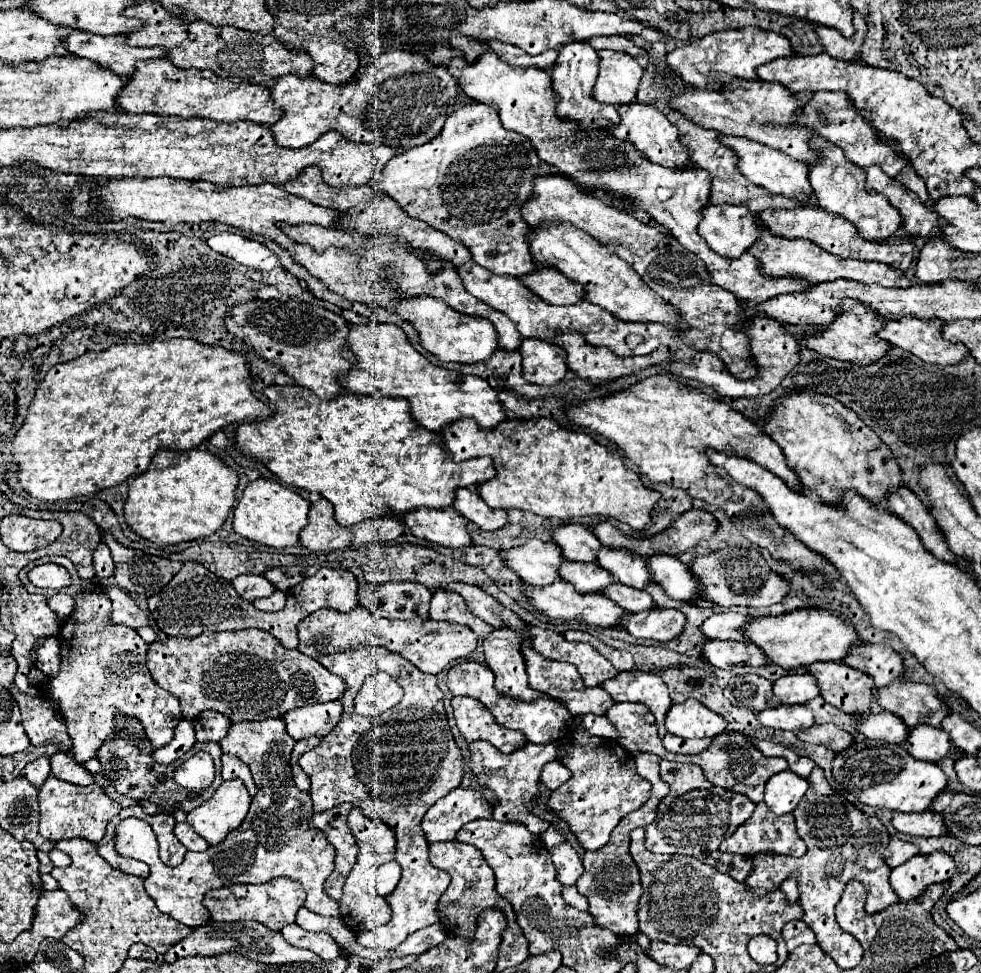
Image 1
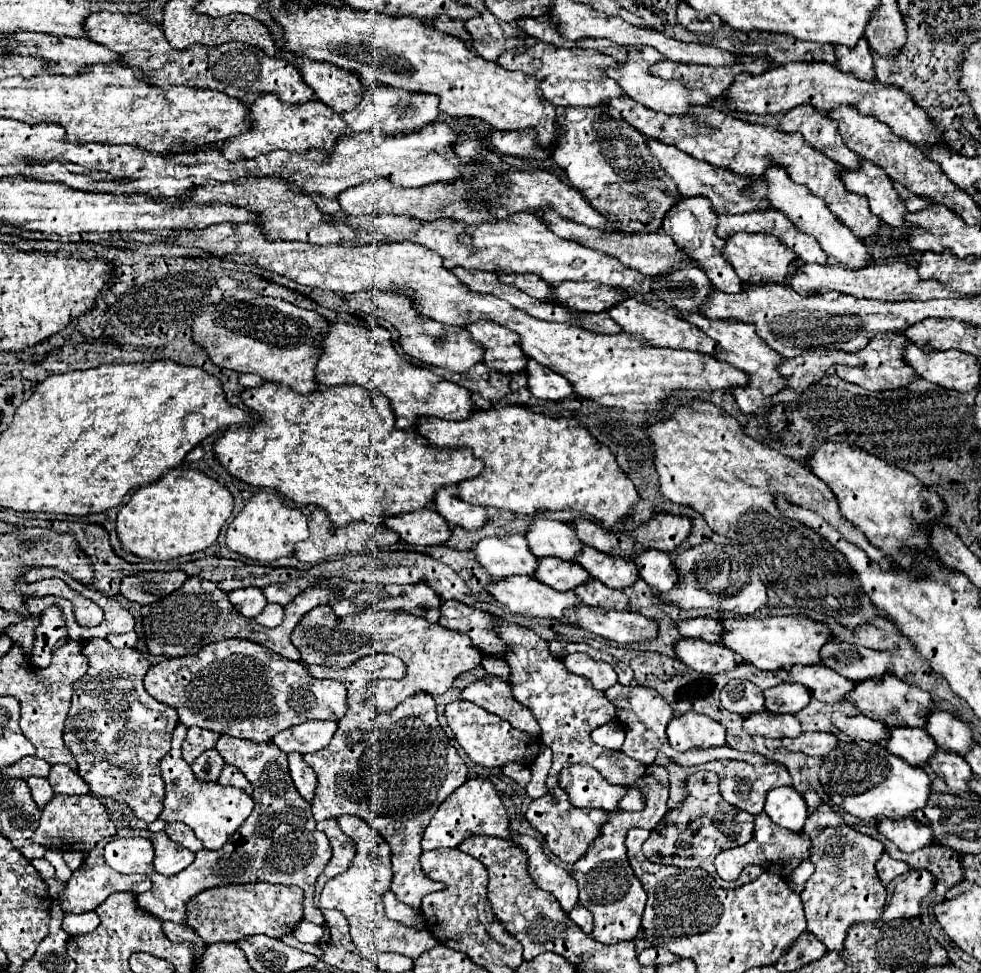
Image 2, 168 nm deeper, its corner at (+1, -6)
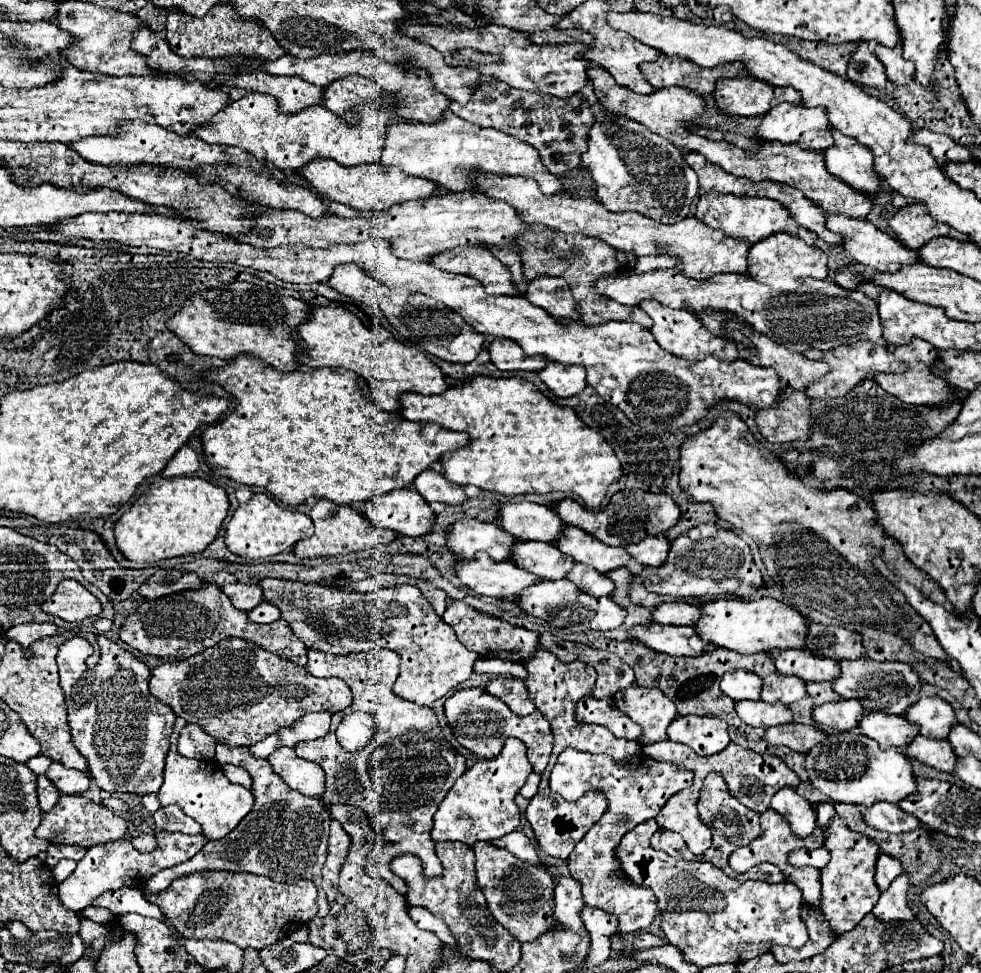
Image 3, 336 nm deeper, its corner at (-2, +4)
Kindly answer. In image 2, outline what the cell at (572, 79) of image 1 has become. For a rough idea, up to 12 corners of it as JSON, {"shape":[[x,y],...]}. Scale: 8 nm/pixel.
{"shape":[[606,104],[557,115],[553,161],[611,227],[655,233],[675,181]]}

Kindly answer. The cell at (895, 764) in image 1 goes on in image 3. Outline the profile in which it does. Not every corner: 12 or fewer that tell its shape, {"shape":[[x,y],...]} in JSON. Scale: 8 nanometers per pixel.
{"shape":[[858,731],[806,753],[814,789],[838,803],[898,803],[912,765]]}

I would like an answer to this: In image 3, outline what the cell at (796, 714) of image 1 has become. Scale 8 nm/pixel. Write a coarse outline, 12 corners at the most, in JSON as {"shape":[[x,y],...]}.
{"shape":[[736,701],[738,717],[750,727],[792,723],[786,705]]}

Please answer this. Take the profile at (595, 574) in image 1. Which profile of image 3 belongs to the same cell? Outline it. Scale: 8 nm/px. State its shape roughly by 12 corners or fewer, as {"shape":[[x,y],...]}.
{"shape":[[516,541],[510,559],[548,581],[564,579],[574,561],[556,545]]}

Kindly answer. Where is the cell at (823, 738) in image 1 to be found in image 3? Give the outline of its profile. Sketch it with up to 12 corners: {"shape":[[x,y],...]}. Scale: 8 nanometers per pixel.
{"shape":[[788,723],[766,729],[770,745],[810,751],[826,733],[812,725]]}

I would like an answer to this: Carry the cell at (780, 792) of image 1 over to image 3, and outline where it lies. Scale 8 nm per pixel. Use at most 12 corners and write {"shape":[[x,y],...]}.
{"shape":[[780,789],[772,809],[794,835],[810,837],[816,829],[814,807],[794,789]]}

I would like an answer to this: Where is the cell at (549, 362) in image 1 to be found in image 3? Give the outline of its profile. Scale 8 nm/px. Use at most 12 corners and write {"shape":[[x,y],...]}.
{"shape":[[548,363],[538,375],[556,397],[586,387],[586,369]]}

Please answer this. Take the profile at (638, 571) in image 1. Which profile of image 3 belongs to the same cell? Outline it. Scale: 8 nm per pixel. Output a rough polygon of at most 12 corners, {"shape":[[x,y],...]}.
{"shape":[[572,525],[556,545],[598,573],[630,559],[624,547],[602,545]]}

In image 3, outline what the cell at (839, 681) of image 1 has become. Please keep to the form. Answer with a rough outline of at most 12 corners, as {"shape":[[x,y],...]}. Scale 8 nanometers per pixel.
{"shape":[[808,649],[768,653],[780,675],[834,681],[838,663]]}

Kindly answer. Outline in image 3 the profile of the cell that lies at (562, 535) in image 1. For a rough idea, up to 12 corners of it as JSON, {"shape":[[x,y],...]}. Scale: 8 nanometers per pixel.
{"shape":[[504,503],[498,527],[520,541],[554,543],[564,523],[540,503]]}

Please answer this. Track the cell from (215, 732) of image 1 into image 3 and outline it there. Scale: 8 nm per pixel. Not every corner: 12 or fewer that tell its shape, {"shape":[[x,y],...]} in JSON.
{"shape":[[188,723],[178,737],[178,753],[212,759],[214,737]]}

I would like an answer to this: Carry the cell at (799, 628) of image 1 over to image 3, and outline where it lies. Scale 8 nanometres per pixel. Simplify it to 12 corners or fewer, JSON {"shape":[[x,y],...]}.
{"shape":[[718,599],[698,637],[738,653],[800,649],[806,619],[792,607]]}

